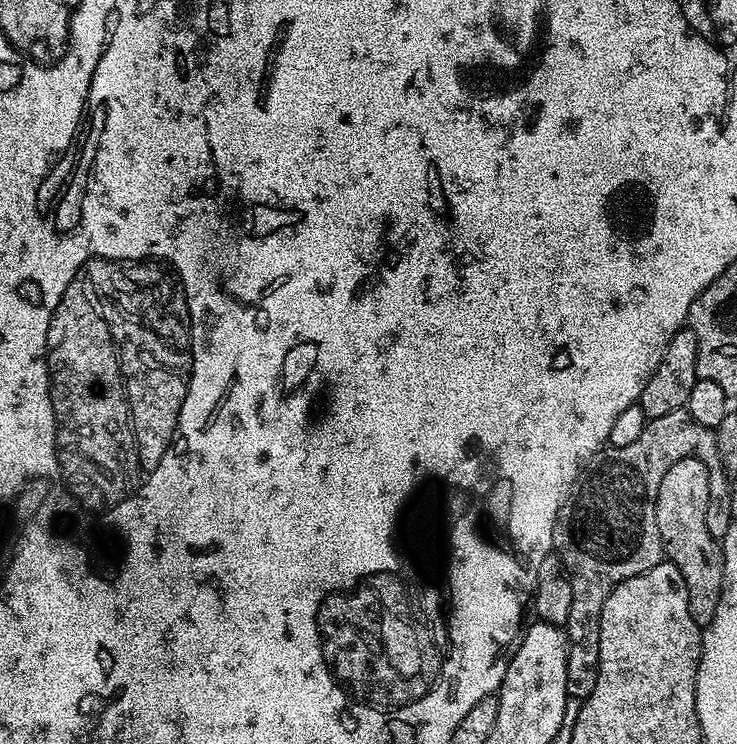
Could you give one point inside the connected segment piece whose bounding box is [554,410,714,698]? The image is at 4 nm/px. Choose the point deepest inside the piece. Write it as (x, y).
(610, 534)

